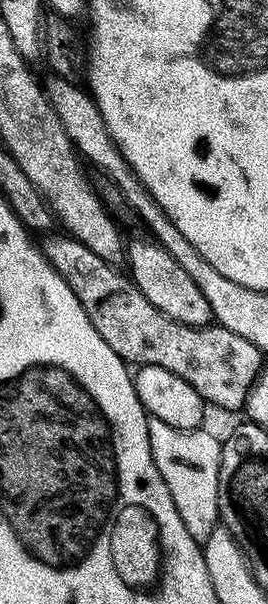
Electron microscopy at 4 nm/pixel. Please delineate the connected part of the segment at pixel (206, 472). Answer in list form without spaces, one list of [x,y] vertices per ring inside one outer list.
[[[150,418],[148,421],[148,440],[152,448],[152,460],[160,468],[168,492],[176,504],[176,512],[184,520],[184,528],[199,544],[205,543],[214,527],[219,525],[218,516],[218,473],[222,463],[222,443],[208,436],[202,429],[181,430],[164,424],[164,420]]]

